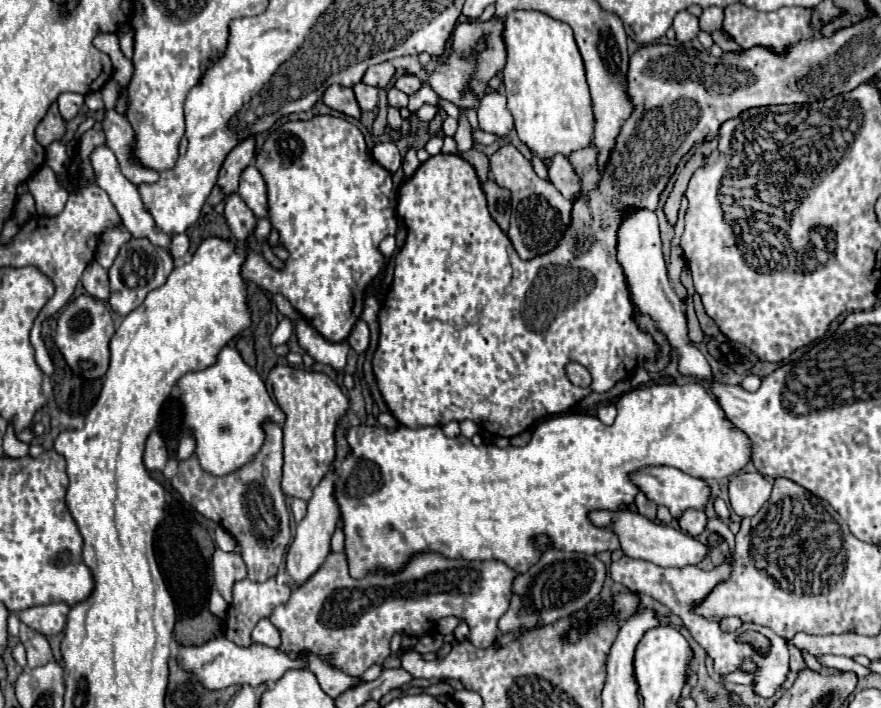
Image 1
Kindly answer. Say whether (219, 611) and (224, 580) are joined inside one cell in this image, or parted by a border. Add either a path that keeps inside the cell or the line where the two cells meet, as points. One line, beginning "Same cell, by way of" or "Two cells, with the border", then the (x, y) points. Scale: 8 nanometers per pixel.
Two cells, with the border (213, 586), (215, 586), (218, 592), (220, 592), (220, 594), (222, 595), (222, 598), (224, 598), (224, 600), (226, 600), (226, 602), (230, 605)

